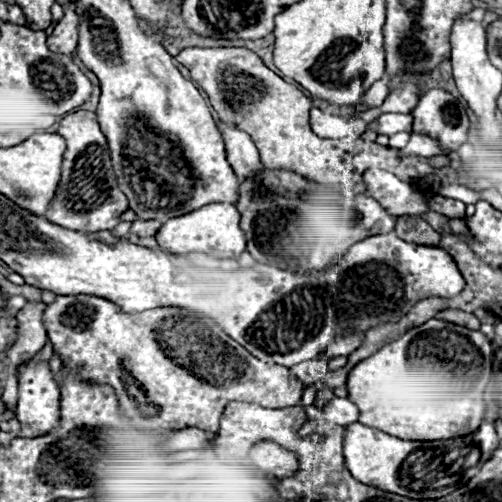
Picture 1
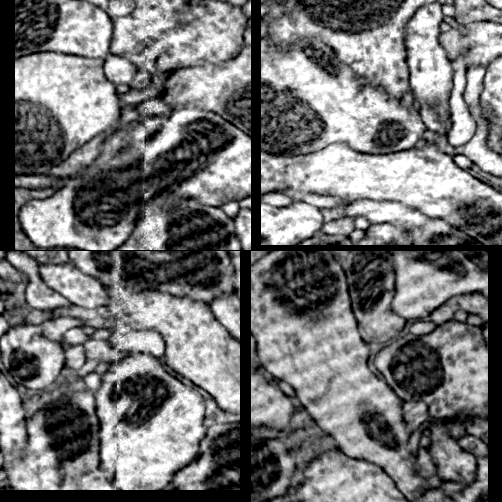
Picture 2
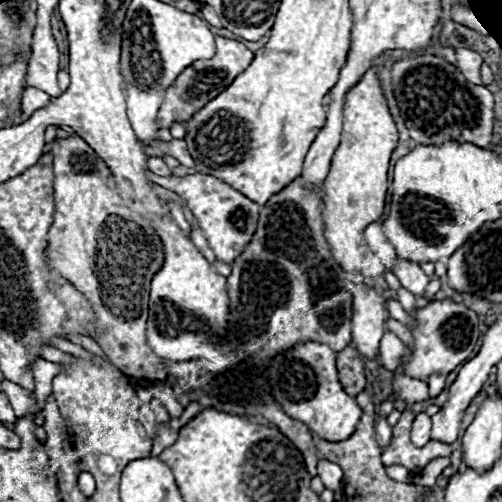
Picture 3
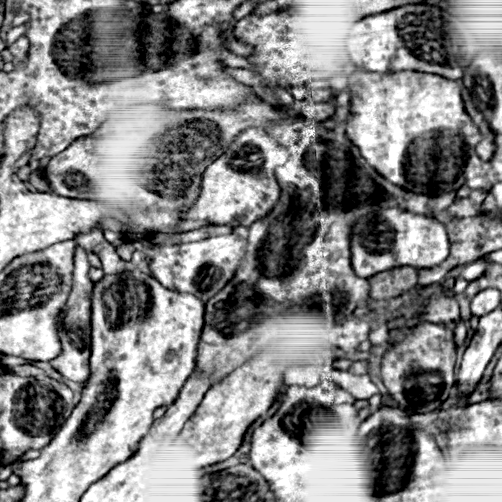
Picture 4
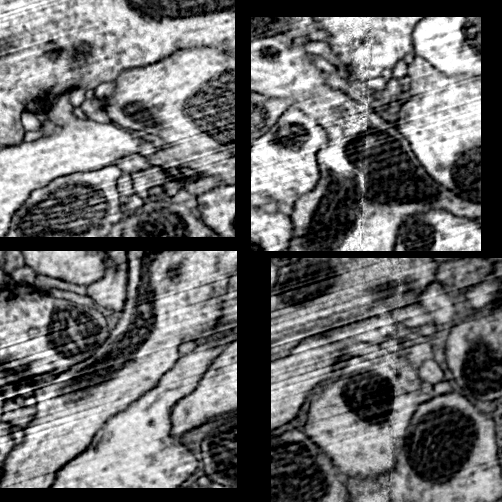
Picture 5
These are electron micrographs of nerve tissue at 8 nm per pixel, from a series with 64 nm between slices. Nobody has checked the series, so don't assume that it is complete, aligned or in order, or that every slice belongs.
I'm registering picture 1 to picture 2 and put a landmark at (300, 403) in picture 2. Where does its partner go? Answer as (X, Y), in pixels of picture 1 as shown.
(174, 60)

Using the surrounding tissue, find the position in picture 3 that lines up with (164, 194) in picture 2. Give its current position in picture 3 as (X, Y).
(245, 329)

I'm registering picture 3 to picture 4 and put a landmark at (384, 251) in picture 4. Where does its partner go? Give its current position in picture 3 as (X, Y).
(320, 379)

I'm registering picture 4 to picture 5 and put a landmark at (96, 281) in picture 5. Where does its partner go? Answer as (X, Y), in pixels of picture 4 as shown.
(62, 355)

